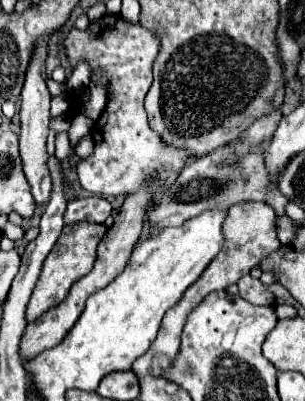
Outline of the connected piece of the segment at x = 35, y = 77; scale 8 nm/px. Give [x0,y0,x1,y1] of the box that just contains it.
[20,39,52,203]

